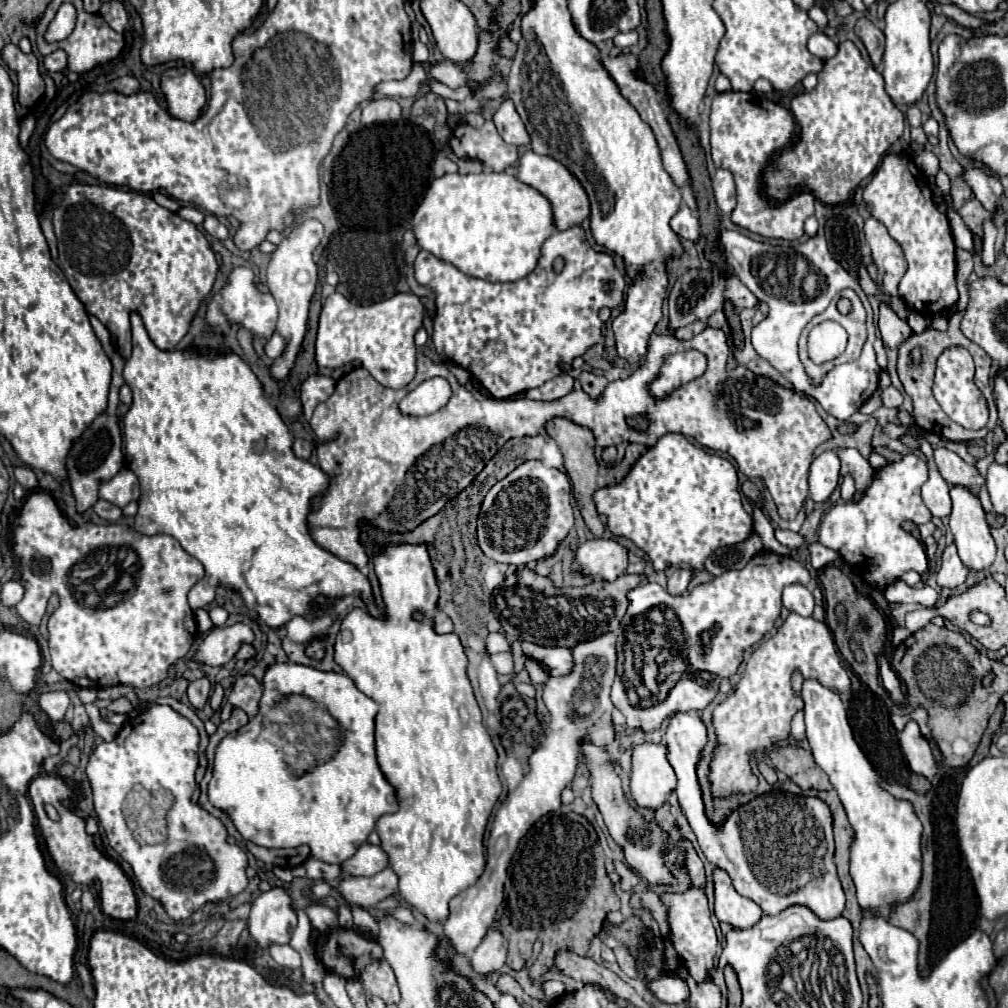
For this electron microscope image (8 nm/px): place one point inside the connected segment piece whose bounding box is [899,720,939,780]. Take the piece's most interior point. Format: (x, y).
(916, 748)

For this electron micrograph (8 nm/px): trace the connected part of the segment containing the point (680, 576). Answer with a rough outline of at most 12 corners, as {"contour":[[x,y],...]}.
{"contour":[[675,570],[667,592],[679,596],[691,582],[689,570]]}

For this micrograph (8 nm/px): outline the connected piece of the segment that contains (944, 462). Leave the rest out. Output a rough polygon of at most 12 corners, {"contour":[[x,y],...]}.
{"contour":[[935,450],[941,476],[951,486],[963,486],[991,506],[985,478],[955,452]]}

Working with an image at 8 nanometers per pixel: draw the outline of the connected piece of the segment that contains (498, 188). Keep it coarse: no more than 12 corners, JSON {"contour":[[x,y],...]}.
{"contour":[[505,172],[435,178],[423,250],[487,282],[531,274],[551,202]]}

